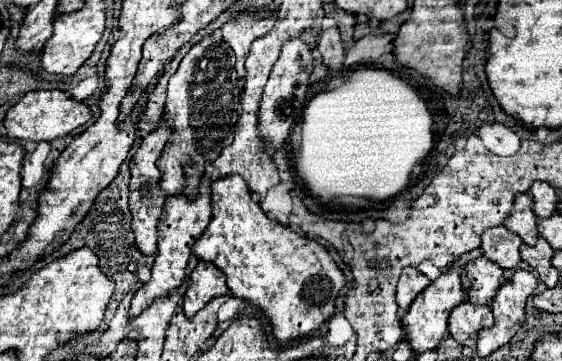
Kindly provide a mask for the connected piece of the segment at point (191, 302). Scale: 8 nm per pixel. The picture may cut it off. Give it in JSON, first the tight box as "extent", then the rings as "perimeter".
{"extent":[183,260,229,316],"perimeter":[[[199,260],[195,270],[191,272],[191,286],[183,296],[185,316],[193,316],[209,300],[213,300],[215,296],[221,296],[221,294],[229,294],[223,272],[215,264]]]}

